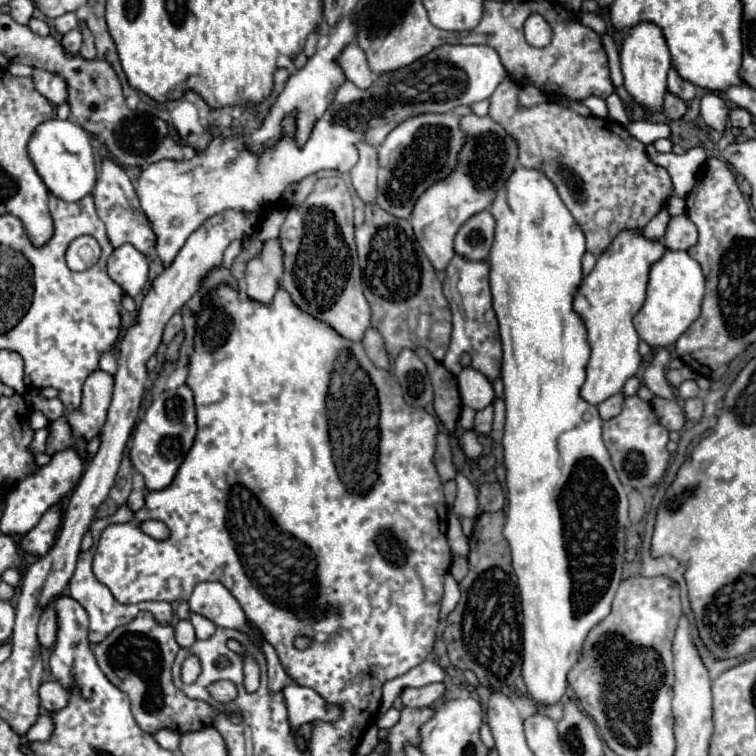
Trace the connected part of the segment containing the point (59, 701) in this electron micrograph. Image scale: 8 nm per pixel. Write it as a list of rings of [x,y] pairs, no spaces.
[[[44,682],[40,686],[42,706],[50,712],[58,712],[60,708],[64,708],[68,704],[68,698],[70,698],[70,692],[60,682]]]

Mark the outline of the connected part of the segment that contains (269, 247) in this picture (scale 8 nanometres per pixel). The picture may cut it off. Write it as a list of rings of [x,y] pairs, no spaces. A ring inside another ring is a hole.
[[[280,240],[264,242],[264,250],[258,258],[250,260],[246,266],[246,294],[248,298],[270,304],[282,278],[282,248]]]

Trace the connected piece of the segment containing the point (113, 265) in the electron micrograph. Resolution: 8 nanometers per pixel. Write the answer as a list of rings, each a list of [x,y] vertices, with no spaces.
[[[124,244],[108,258],[108,276],[122,286],[128,296],[138,296],[148,278],[148,260],[132,244]]]

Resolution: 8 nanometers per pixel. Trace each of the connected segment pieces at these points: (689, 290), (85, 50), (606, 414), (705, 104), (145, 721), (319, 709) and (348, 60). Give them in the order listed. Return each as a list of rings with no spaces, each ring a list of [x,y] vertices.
[[[666,250],[664,256],[650,266],[646,302],[634,316],[634,328],[646,344],[652,348],[666,348],[674,344],[688,326],[700,316],[704,298],[704,274],[700,264],[682,250]]]
[[[82,26],[80,32],[82,32],[82,38],[84,38],[84,42],[82,42],[82,50],[80,50],[80,56],[86,58],[86,60],[96,58],[96,48],[94,48],[94,36],[92,36],[92,32],[88,30],[88,26]]]
[[[614,394],[610,396],[608,400],[604,400],[600,406],[598,406],[598,414],[602,420],[610,420],[612,416],[618,416],[620,414],[620,408],[622,408],[622,402],[624,402],[624,396],[622,394]]]
[[[708,92],[700,104],[700,116],[708,128],[724,134],[728,128],[728,106],[720,94]]]
[[[140,612],[130,624],[116,628],[106,640],[94,644],[98,666],[116,688],[128,694],[134,720],[148,734],[154,734],[160,728],[180,734],[202,730],[208,728],[218,714],[218,710],[214,710],[208,702],[192,700],[174,686],[172,662],[178,650],[180,646],[174,638],[174,628],[160,626],[150,612]]]
[[[284,686],[282,688],[286,708],[288,708],[288,722],[292,732],[298,732],[302,724],[314,722],[314,720],[326,720],[332,722],[340,716],[340,708],[328,704],[322,696],[318,696],[312,688],[304,686]]]
[[[348,44],[340,58],[338,58],[342,70],[346,72],[346,78],[350,82],[354,82],[358,88],[366,90],[372,86],[374,82],[374,74],[372,70],[368,68],[368,62],[366,62],[366,54],[356,46],[356,44]]]

